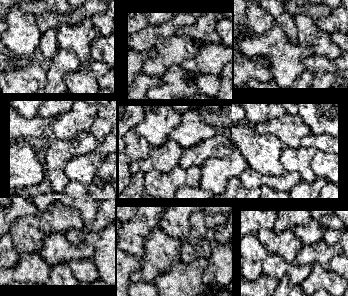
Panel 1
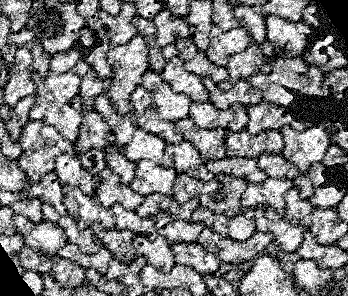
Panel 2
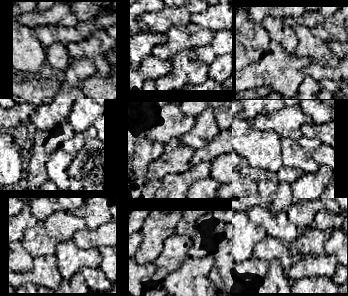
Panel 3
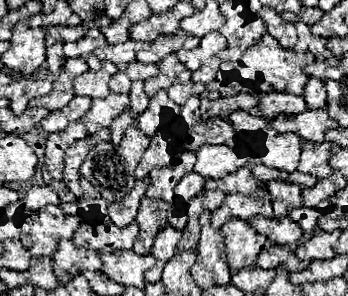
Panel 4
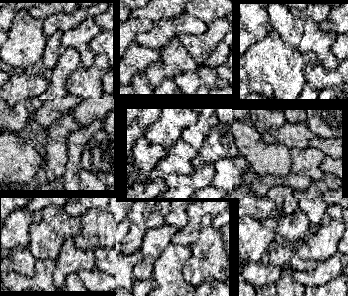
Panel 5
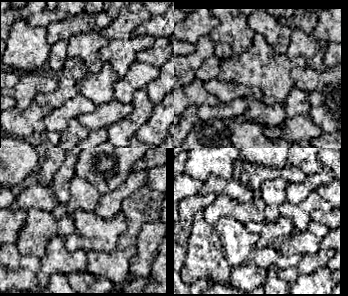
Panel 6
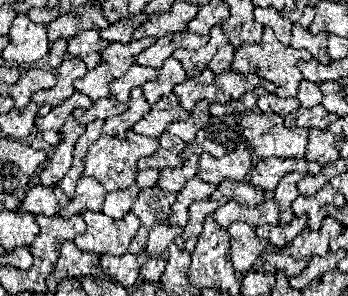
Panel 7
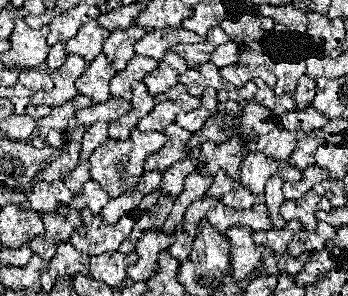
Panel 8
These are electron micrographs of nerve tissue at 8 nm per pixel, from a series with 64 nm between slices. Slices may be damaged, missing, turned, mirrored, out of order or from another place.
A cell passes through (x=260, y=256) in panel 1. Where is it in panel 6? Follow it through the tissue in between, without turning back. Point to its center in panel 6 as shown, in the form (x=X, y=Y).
(x=238, y=243)

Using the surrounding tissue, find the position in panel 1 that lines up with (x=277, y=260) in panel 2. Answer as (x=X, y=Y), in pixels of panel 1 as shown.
(x=35, y=184)

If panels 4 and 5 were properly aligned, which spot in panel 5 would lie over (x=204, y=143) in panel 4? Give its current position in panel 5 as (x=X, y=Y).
(x=224, y=156)

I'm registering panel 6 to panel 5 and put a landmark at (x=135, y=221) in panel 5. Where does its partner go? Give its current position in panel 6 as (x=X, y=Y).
(x=129, y=217)

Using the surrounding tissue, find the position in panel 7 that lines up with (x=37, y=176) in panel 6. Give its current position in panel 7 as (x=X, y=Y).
(x=42, y=180)

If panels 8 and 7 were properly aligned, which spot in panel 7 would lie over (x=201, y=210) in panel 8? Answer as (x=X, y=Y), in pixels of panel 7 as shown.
(x=207, y=210)

